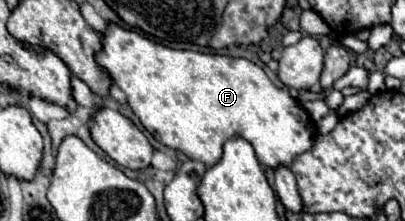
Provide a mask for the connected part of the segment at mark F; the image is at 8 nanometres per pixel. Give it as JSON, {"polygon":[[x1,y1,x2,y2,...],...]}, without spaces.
{"polygon":[[108,22,106,30,102,32,102,50,96,52,94,58,102,68,108,70,112,80,126,94,132,112,158,142,168,148,180,150,188,158,200,160,206,166,212,166,216,164,216,160,220,160,222,144,232,136,248,140,256,150,258,160,270,168,276,168,280,164,290,166,298,154,312,148,316,126,312,132,306,112,286,92,286,88,276,88,266,72,246,58,174,50,146,38,140,32,126,30,114,22]]}

